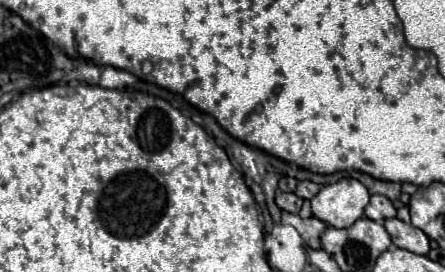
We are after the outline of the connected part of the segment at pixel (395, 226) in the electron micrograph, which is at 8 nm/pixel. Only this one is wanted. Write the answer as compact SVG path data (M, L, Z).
M397 217L387 219L385 229L391 235L393 245L397 245L401 249L407 249L407 251L413 251L417 255L427 255L429 253L429 237L421 229L409 225L409 223L403 223Z

